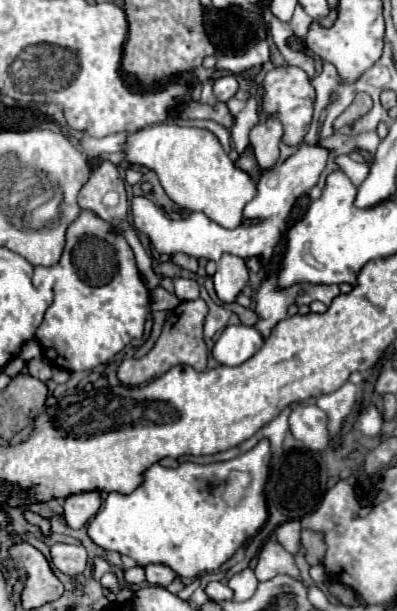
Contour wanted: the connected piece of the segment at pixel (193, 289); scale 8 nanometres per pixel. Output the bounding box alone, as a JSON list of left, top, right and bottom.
[174,278,200,302]

